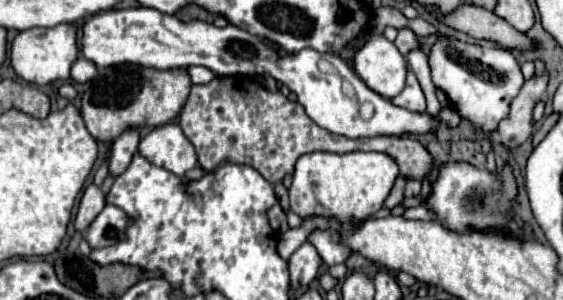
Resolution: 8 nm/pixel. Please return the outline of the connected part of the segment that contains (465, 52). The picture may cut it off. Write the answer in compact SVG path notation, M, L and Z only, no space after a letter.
M438 34L428 54L428 64L432 72L432 82L440 88L454 110L460 112L474 128L484 132L494 132L498 122L508 116L510 102L518 96L524 76L510 50L506 48L482 48L478 44L468 44L452 36Z

